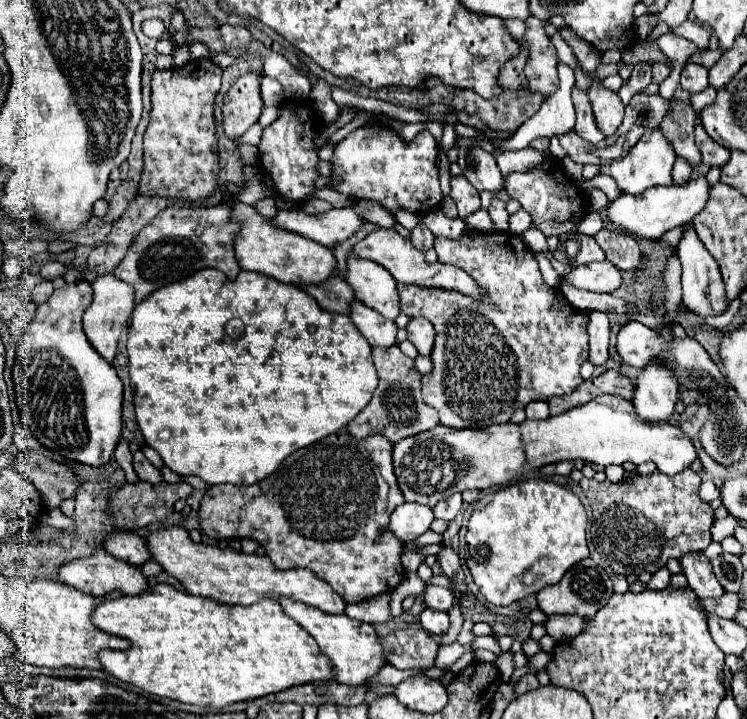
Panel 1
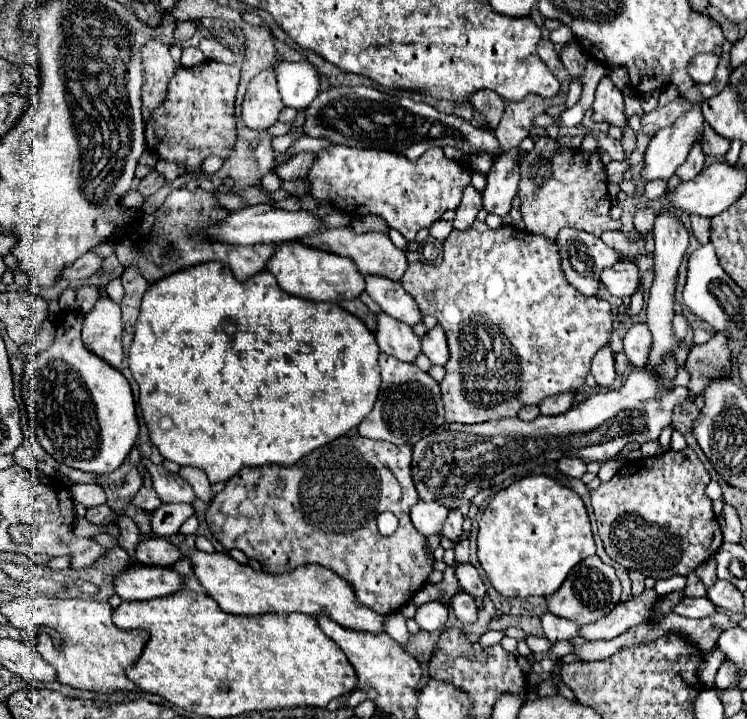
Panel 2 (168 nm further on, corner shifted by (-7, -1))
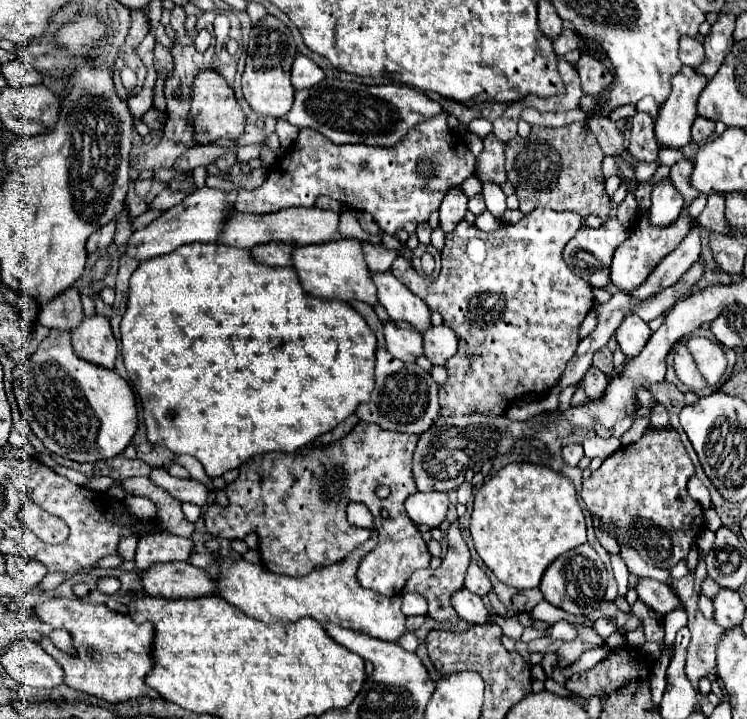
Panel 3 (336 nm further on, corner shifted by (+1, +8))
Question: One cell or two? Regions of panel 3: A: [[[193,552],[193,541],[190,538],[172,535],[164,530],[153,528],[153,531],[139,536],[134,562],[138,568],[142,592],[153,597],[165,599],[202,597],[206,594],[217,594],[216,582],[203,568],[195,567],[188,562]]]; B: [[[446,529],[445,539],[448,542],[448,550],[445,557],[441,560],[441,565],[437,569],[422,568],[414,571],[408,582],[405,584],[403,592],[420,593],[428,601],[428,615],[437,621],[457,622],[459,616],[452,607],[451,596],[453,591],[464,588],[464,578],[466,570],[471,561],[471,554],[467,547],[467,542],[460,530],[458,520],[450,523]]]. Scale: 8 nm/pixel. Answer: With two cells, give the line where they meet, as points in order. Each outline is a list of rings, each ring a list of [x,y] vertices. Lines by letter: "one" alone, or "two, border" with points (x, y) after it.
A: two, border (187, 562), (155, 562), (139, 571)
B: one

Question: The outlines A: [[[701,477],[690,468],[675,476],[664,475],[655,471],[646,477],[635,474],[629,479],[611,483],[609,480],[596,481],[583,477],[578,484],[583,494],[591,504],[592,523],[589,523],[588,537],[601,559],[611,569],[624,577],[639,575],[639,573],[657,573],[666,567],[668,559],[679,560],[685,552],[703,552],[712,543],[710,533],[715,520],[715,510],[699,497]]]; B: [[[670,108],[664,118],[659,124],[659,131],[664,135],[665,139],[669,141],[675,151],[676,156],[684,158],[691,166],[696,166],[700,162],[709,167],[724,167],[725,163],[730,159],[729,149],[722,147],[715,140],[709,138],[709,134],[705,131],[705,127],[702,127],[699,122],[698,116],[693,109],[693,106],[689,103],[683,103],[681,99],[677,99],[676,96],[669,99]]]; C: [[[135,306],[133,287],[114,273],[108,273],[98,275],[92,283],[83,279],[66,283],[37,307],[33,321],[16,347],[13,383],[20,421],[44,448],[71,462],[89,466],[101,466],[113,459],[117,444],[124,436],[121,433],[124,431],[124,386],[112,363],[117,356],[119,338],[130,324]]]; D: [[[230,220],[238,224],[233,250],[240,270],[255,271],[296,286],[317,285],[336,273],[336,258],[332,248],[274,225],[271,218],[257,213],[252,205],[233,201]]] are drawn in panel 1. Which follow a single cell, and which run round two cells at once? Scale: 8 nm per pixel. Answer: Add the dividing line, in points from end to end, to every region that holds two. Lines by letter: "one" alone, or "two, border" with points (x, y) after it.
A: one
B: two, border (698, 121), (695, 123), (693, 130), (693, 140), (699, 151), (700, 161)
C: two, border (91, 283), (92, 299), (82, 314), (81, 326), (92, 347), (111, 363)
D: one

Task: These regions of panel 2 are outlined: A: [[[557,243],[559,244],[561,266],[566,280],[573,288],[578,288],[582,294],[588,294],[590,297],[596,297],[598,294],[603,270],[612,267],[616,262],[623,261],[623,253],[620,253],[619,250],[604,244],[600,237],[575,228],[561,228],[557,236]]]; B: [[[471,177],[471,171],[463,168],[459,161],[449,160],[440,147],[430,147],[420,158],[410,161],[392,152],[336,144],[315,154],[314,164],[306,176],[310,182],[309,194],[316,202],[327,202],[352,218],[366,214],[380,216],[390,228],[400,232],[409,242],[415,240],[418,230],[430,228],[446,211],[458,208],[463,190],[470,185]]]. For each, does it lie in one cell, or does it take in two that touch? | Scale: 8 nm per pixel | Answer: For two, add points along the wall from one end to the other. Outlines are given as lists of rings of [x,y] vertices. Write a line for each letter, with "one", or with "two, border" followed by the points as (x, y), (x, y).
A: one
B: one

